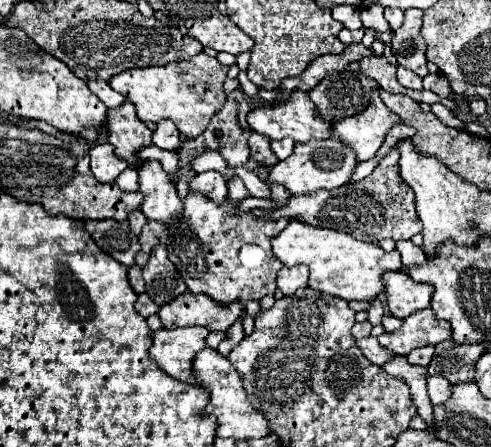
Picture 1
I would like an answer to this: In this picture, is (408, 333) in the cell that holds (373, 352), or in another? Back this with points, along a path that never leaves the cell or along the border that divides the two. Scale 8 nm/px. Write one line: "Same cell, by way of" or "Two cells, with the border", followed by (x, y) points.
Two cells, with the border (377, 338), (379, 344), (383, 348), (388, 348), (390, 351), (396, 352), (398, 355)

